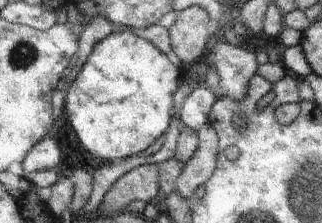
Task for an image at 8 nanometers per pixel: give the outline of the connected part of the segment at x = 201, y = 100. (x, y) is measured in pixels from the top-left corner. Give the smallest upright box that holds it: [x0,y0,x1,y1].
[179,84,217,132]

